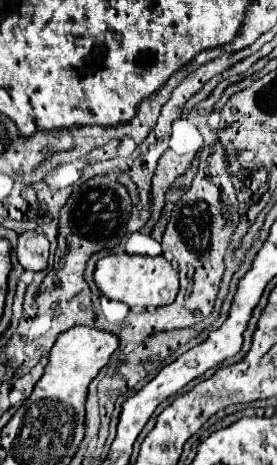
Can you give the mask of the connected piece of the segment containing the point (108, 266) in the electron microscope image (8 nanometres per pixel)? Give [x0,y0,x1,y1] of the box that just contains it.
[94,253,178,307]

